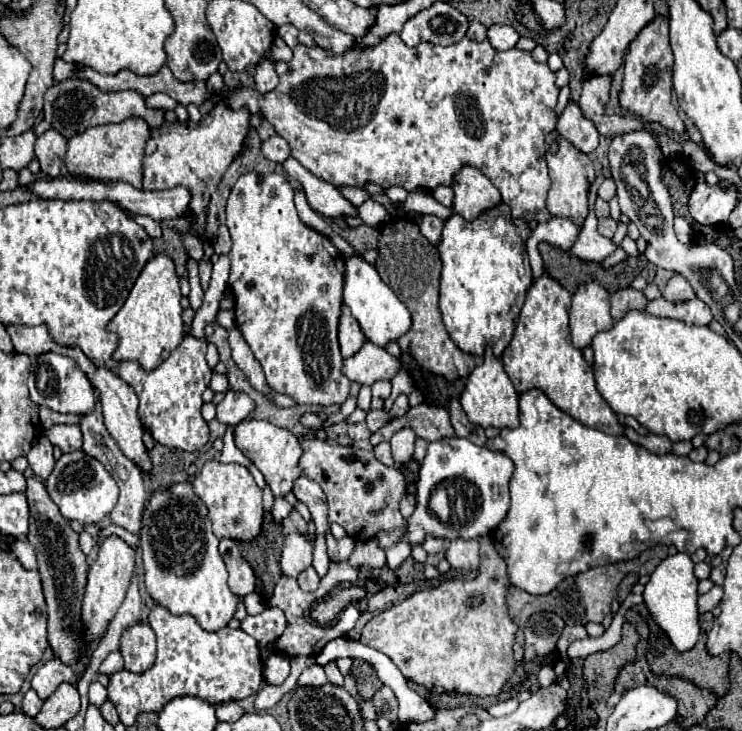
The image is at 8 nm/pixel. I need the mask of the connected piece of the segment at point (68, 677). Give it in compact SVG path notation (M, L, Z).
M52 659L36 671L36 675L32 677L32 689L38 693L40 699L48 699L60 683L74 685L76 679L76 673L68 665L64 665L60 659Z

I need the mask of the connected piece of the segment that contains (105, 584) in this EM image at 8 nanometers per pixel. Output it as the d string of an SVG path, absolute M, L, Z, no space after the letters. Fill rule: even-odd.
M110 535L108 539L102 541L98 549L98 557L88 569L88 585L86 585L86 595L82 603L82 623L84 623L86 641L92 641L104 635L108 623L112 621L112 617L116 615L118 607L124 601L132 575L134 575L134 549L120 537Z

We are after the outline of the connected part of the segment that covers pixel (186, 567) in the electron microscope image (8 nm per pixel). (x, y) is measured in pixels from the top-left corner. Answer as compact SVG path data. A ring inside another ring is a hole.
M176 483L166 489L154 491L148 507L142 515L140 545L144 551L144 577L146 589L156 605L162 605L172 615L192 615L202 629L220 631L236 613L238 597L228 589L226 567L218 553L218 539L212 533L212 523L208 519L206 505L194 495L190 483Z

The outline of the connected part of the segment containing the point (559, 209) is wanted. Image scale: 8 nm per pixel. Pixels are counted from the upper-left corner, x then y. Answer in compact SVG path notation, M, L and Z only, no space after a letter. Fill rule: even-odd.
M552 131L546 137L546 163L550 169L550 179L552 179L552 187L548 191L548 199L546 199L546 207L550 211L550 215L554 217L566 217L570 219L574 225L582 227L584 219L588 215L588 191L590 191L590 181L596 179L596 171L594 165L590 161L590 157L586 153L582 153L580 149L576 149L574 145L570 145L564 137L560 137L556 131ZM556 143L558 145L558 153L550 151L550 145Z

